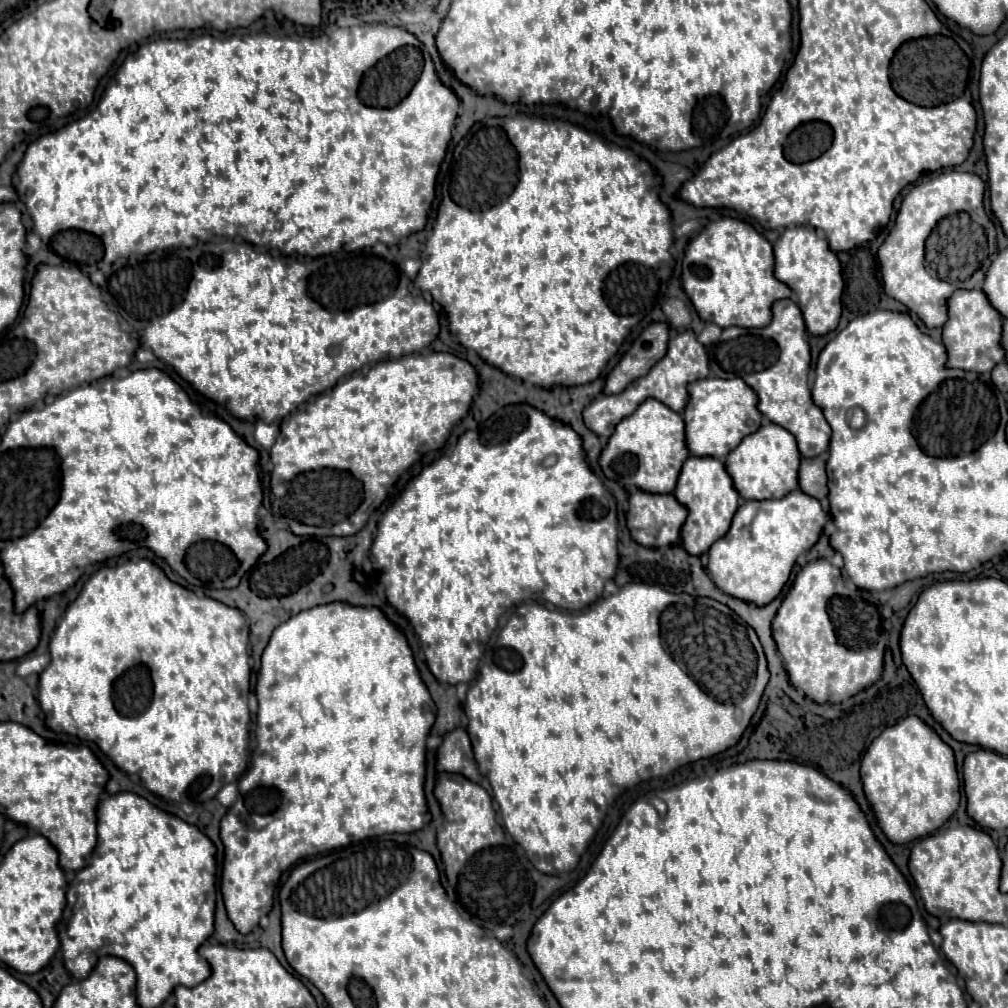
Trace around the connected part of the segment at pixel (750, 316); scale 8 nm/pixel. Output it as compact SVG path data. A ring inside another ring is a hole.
M719 218L709 222L685 248L681 286L689 296L695 312L703 322L717 324L721 328L763 328L771 322L771 306L775 300L791 298L791 290L773 276L773 248L771 244L747 222L735 218Z

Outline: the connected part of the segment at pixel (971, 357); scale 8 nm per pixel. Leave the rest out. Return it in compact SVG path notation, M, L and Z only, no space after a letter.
M955 290L947 302L949 320L943 326L941 342L947 348L947 366L967 372L991 372L995 364L1005 360L999 344L1003 318L989 304L981 290Z

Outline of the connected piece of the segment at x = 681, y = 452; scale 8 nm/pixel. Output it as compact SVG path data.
M655 398L645 400L631 416L623 418L601 450L601 472L621 484L625 490L643 490L651 494L671 494L683 460L689 456L685 446L685 428L681 414L669 410Z

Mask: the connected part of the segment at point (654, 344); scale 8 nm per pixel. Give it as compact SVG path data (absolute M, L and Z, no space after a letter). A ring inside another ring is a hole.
M655 322L641 332L641 336L633 342L633 346L625 352L619 364L607 376L603 394L619 394L633 380L645 376L655 362L659 362L667 352L669 326Z

